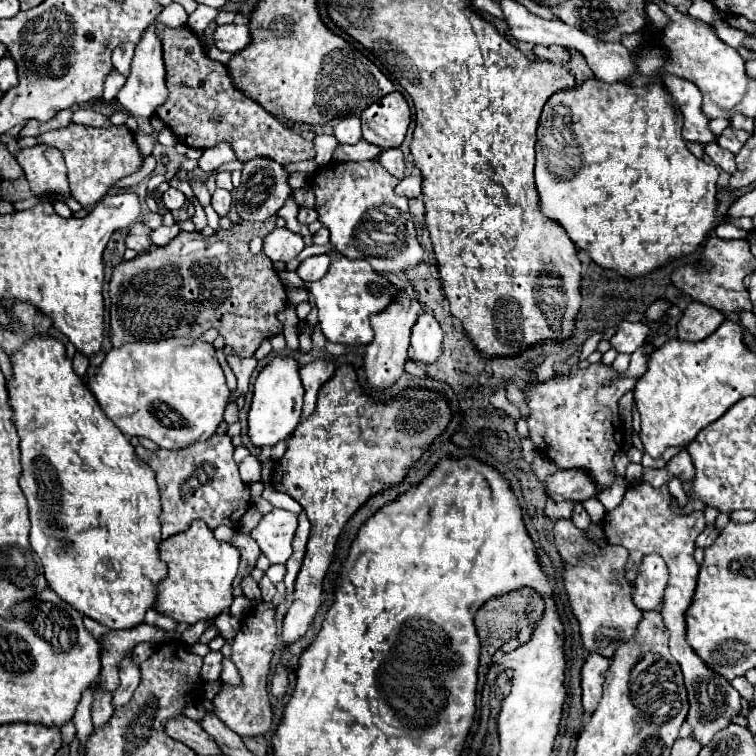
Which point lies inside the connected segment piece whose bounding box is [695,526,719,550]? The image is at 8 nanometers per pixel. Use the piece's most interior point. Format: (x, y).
(707, 537)

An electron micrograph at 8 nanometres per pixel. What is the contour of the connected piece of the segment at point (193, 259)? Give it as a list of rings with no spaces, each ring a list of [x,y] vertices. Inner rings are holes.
[[[277,216],[267,218],[265,222],[237,222],[237,224],[233,224],[233,228],[229,228],[229,230],[217,230],[217,232],[215,232],[213,236],[209,236],[209,238],[205,238],[201,232],[181,232],[181,234],[179,234],[177,238],[173,238],[167,246],[163,246],[163,248],[153,248],[153,250],[149,250],[147,254],[139,254],[137,258],[133,258],[133,260],[129,260],[129,262],[121,262],[121,264],[117,264],[117,266],[113,268],[113,276],[111,276],[111,282],[109,282],[109,296],[111,296],[111,328],[109,328],[109,338],[111,338],[111,342],[113,342],[113,346],[123,346],[123,344],[131,342],[131,338],[135,338],[135,340],[163,340],[163,338],[175,338],[175,336],[183,336],[183,338],[199,338],[199,336],[201,336],[203,332],[207,332],[209,328],[217,328],[219,334],[225,338],[225,354],[235,354],[235,356],[253,356],[255,350],[259,348],[261,340],[271,338],[271,336],[277,334],[277,332],[283,332],[283,326],[281,326],[281,322],[277,320],[277,312],[281,312],[281,310],[285,308],[285,304],[287,304],[287,300],[285,300],[285,288],[283,288],[283,284],[281,284],[277,272],[273,270],[271,260],[265,256],[265,252],[253,254],[253,252],[249,250],[249,242],[251,242],[251,238],[253,238],[253,236],[267,236],[269,232],[273,232],[273,228],[275,228],[275,220],[277,220]]]

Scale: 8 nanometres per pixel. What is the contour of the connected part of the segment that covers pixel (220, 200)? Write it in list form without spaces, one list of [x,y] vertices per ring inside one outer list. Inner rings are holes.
[[[217,188],[213,194],[213,200],[211,200],[211,206],[215,208],[215,212],[219,216],[227,216],[231,210],[231,192]]]

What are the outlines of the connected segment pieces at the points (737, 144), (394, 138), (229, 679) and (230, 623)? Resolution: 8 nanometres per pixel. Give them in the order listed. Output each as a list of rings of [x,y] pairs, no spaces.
[[[725,128],[723,130],[723,134],[719,136],[719,140],[717,140],[717,144],[721,146],[721,148],[725,148],[725,150],[729,150],[729,152],[733,152],[733,154],[737,154],[739,150],[741,150],[741,146],[747,142],[747,138],[749,138],[751,134],[749,132],[743,132],[743,130],[735,130],[735,128]]]
[[[391,92],[381,102],[371,104],[361,114],[363,138],[371,144],[387,148],[401,146],[407,126],[411,122],[411,110],[401,92]]]
[[[223,658],[223,672],[221,672],[221,680],[225,684],[231,684],[231,686],[239,686],[241,684],[241,674],[237,670],[237,666],[229,660],[229,658]]]
[[[227,610],[221,612],[217,618],[215,618],[215,626],[219,628],[219,634],[223,636],[225,642],[233,642],[237,630],[241,628],[241,622],[237,618],[233,618]]]

